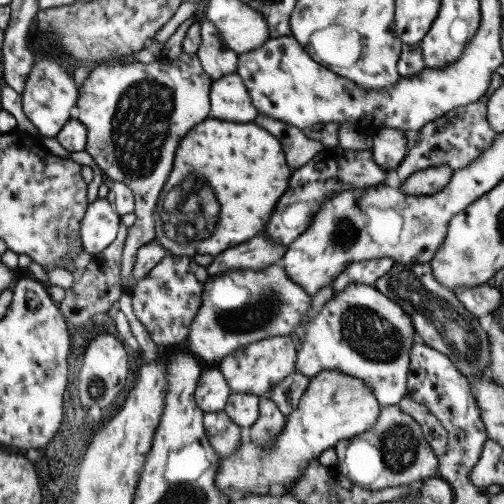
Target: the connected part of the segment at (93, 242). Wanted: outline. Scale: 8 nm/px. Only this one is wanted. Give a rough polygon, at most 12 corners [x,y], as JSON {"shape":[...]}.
{"shape":[[107,199],[87,205],[80,220],[84,251],[101,252],[120,216]]}

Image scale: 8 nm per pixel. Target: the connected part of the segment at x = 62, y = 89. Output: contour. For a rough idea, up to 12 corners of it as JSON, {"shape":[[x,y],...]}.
{"shape":[[52,55],[33,63],[20,94],[24,123],[54,138],[78,90]]}

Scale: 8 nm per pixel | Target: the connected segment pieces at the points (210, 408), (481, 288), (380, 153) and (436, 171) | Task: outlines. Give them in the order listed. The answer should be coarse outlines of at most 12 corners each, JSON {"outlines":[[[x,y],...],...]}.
{"outlines":[[[204,368],[194,401],[223,411],[231,394],[218,369]],[[487,283],[455,287],[452,293],[476,319],[500,303],[499,289]],[[380,124],[373,162],[392,170],[407,154],[401,130]],[[429,167],[410,174],[397,189],[419,196],[439,192],[454,170]]]}

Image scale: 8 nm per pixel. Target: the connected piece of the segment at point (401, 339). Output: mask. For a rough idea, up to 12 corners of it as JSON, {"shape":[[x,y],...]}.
{"shape":[[347,284],[294,328],[295,372],[406,395],[408,314]]}

